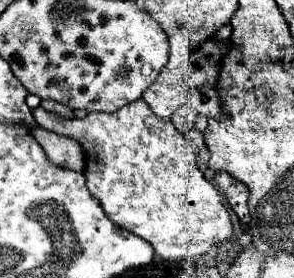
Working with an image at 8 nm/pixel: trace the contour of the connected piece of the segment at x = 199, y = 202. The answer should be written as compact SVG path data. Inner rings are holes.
M143 99L115 111L115 113L87 113L83 119L65 119L43 107L33 109L39 127L57 135L77 139L87 155L85 179L89 191L101 201L107 215L123 229L149 241L155 253L170 262L191 261L207 253L213 245L231 239L233 227L227 209L221 205L221 193L211 185L197 167L197 155L189 139L177 131L171 119L159 119Z

